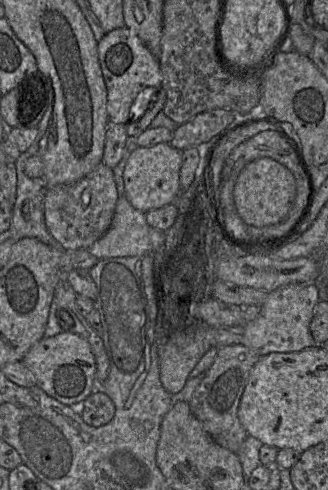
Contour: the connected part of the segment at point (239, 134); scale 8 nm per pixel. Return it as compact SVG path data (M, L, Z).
M265 122L242 123L237 126L232 126L225 131L226 133L219 139L213 149L209 163L209 178L214 176L215 189L219 189L219 177L222 173L224 164L232 151L242 142L265 130L275 130L286 139L287 132L285 132L282 127L273 126Z

